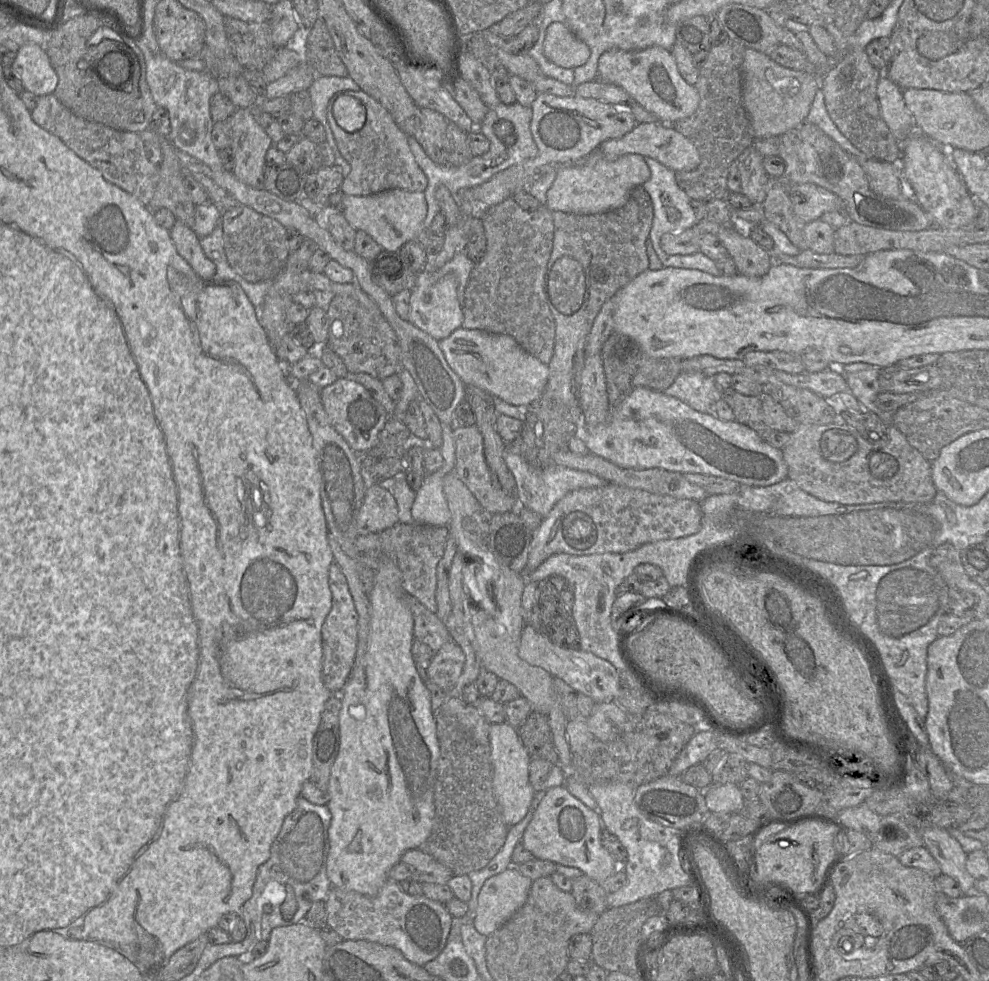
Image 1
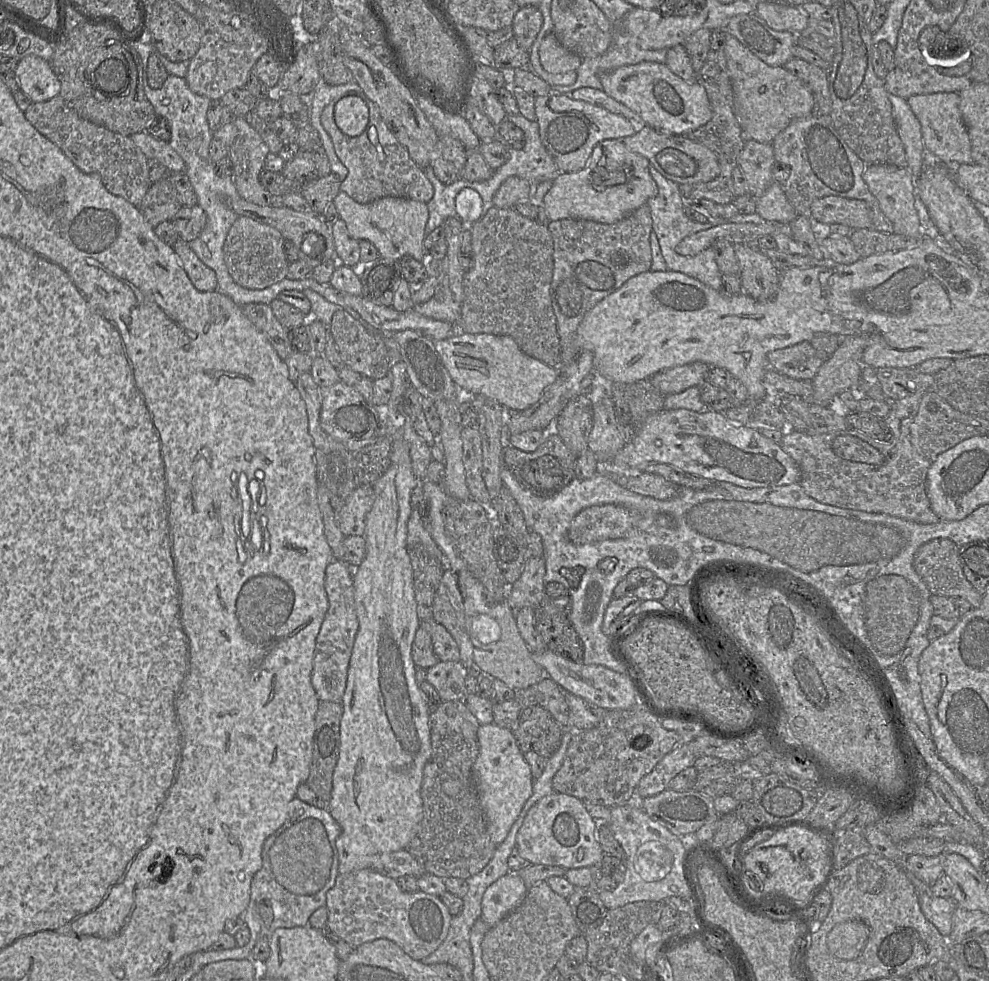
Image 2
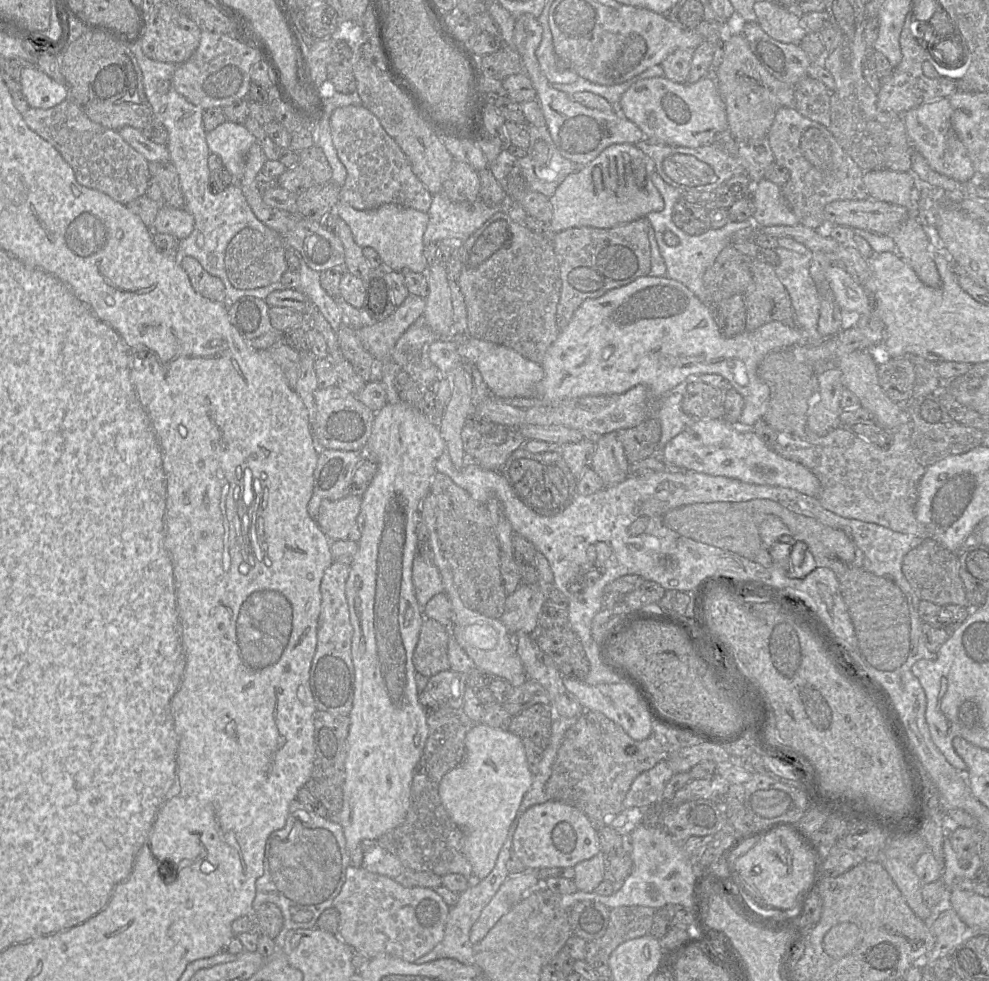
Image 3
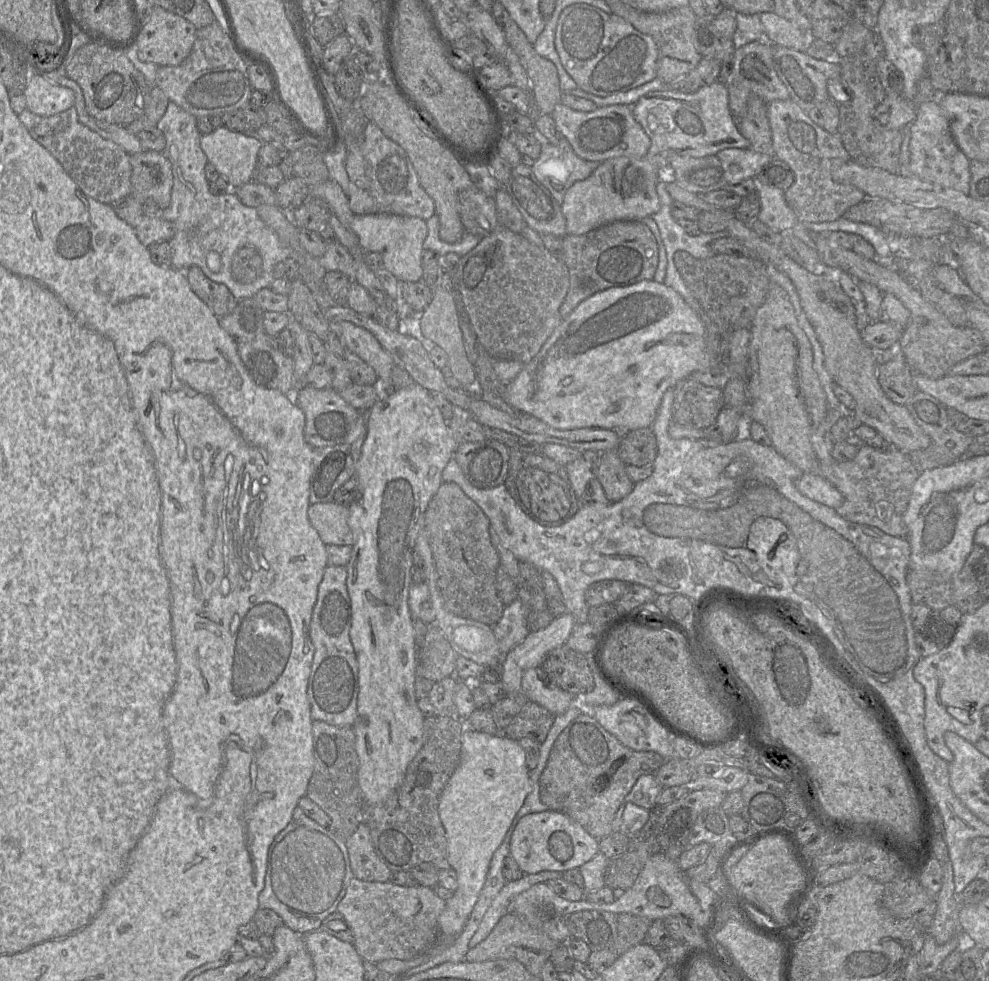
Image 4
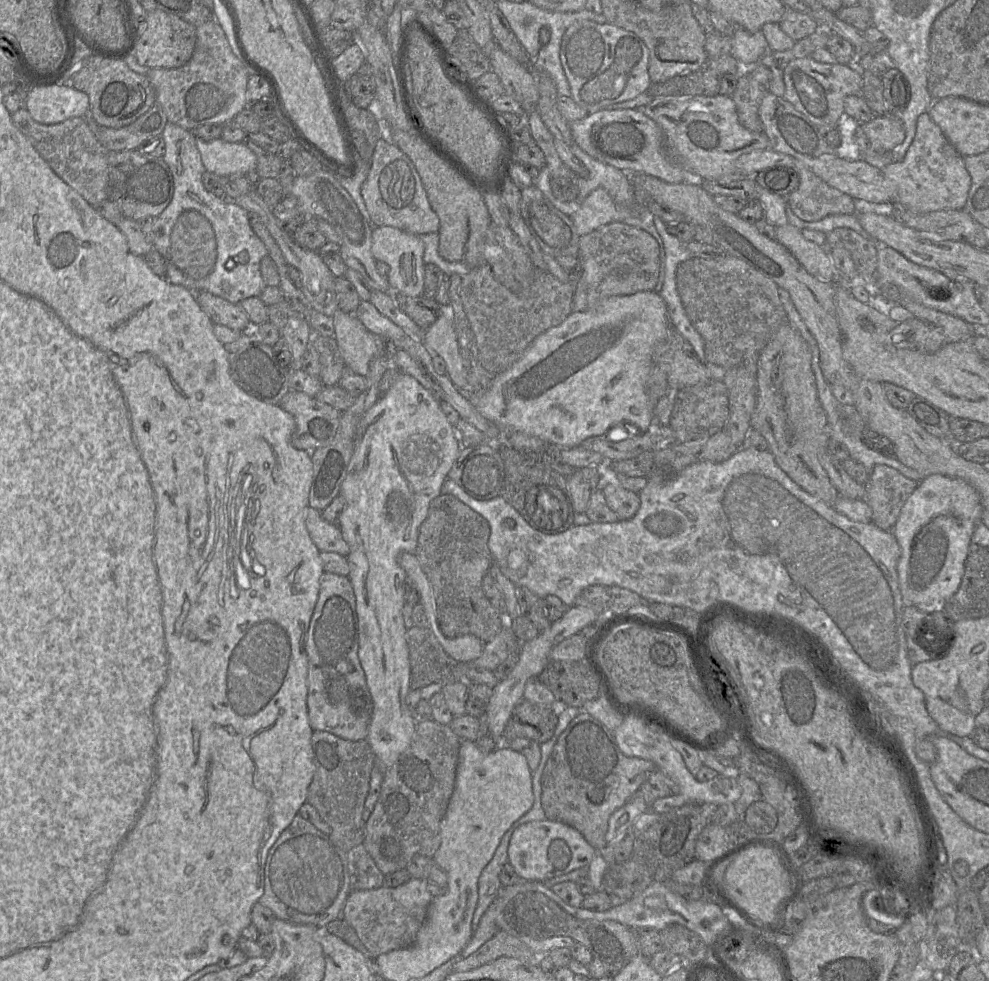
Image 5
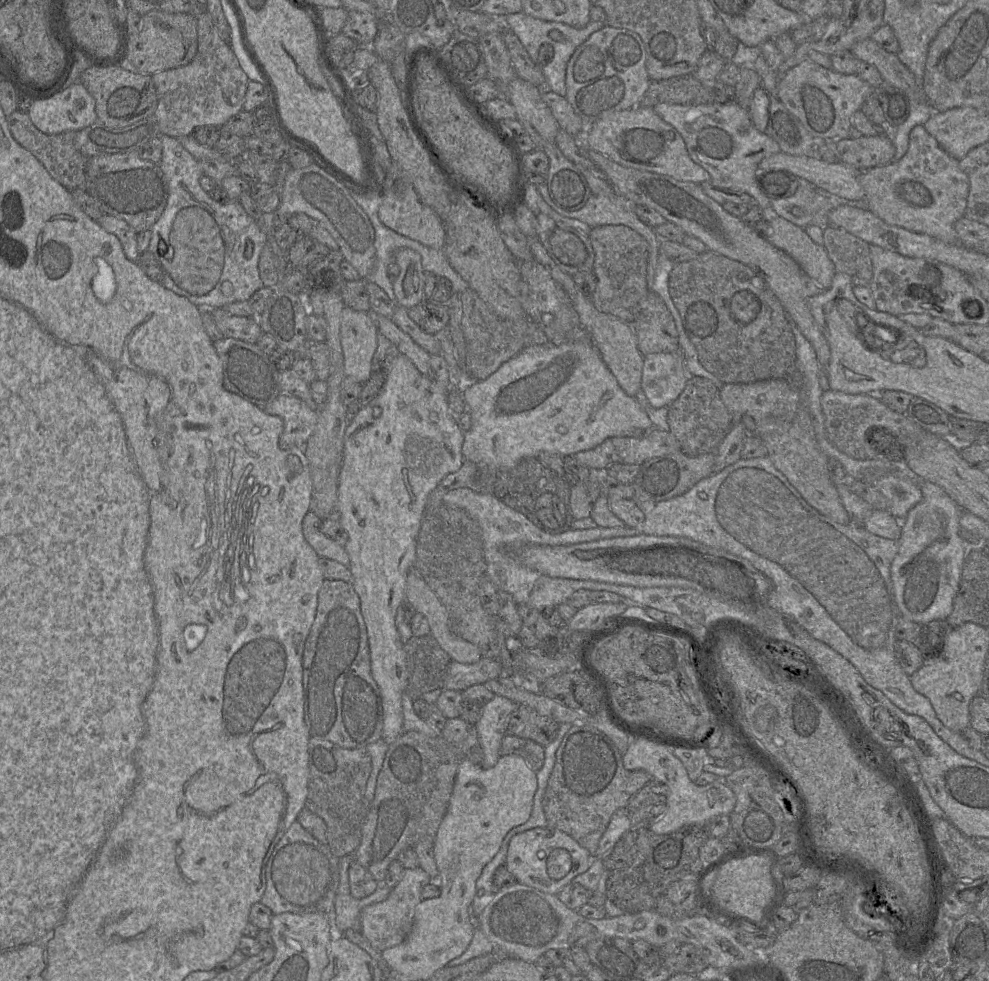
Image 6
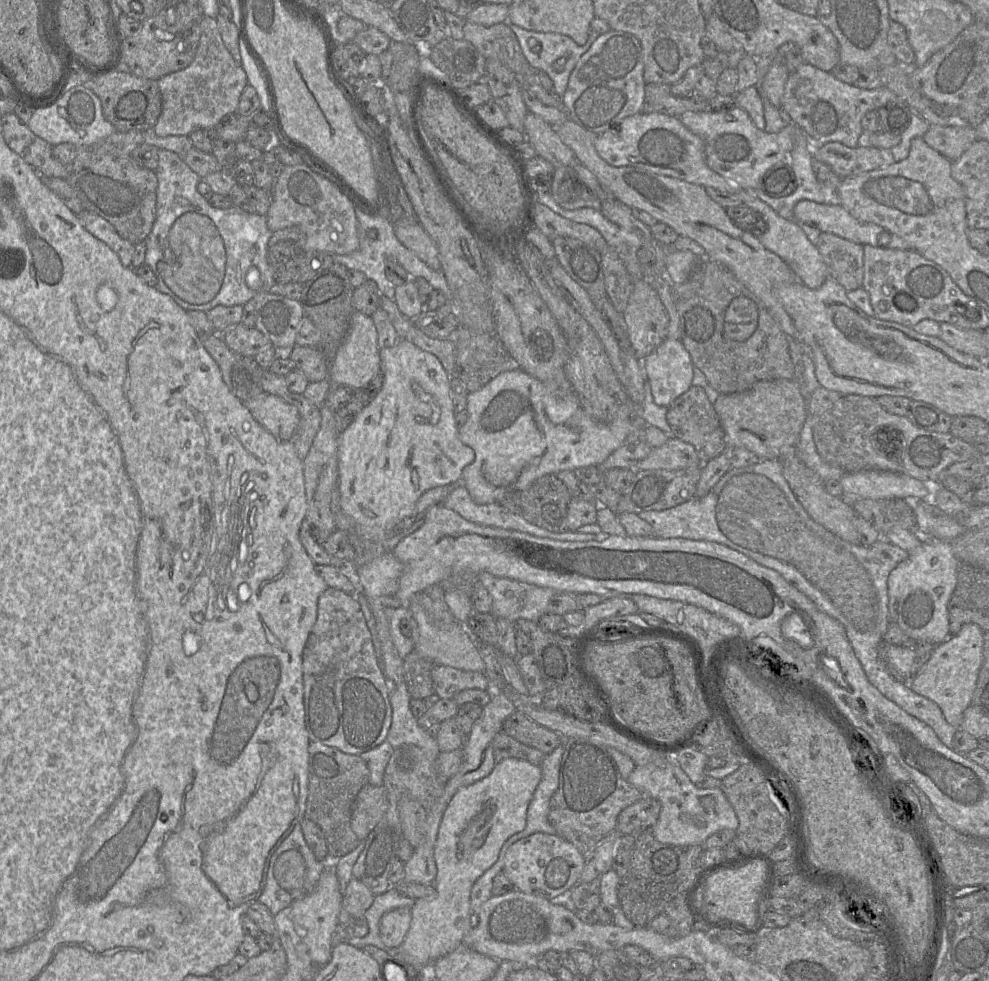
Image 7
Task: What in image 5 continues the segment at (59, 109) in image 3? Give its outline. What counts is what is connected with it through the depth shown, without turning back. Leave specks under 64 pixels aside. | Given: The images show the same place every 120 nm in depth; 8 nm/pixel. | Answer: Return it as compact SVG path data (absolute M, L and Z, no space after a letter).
M26 108L11 114L13 124L30 141L51 169L90 205L108 199L109 152L90 129L86 117L73 117L53 125L40 124L33 120Z

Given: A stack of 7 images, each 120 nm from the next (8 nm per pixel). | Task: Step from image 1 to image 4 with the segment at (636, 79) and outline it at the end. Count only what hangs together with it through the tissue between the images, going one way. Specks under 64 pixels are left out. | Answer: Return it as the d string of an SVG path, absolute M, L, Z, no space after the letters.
M719 81L691 94L670 89L652 91L632 106L632 113L651 140L646 158L660 167L668 166L670 154L701 158L728 148L748 149L750 146L730 111L728 90Z

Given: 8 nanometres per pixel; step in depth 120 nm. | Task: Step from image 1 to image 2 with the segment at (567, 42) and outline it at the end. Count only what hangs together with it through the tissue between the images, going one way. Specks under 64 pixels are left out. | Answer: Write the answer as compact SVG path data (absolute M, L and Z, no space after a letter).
M554 32L546 35L539 48L543 68L552 74L577 71L583 59L561 45Z

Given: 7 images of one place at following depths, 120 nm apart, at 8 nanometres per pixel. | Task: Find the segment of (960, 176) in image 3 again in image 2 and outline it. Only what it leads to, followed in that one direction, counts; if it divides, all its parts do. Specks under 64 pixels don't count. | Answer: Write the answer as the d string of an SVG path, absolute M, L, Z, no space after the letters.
M934 93L914 95L907 99L908 105L921 125L927 155L934 156L947 165L972 163L971 141L959 109L960 93Z

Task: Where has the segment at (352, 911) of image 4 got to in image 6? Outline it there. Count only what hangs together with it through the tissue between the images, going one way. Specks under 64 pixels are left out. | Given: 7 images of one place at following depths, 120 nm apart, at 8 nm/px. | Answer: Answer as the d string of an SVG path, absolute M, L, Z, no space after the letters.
M422 868L404 869L402 879L384 901L370 904L361 910L360 932L375 950L382 952L406 939L413 926L415 909L422 901L422 889L431 882L431 877Z

